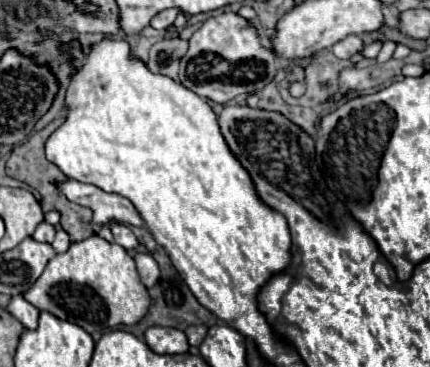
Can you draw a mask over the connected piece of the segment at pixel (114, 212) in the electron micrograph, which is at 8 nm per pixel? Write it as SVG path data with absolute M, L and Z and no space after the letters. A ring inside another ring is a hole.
M65 179L57 183L59 191L73 203L89 207L95 215L95 223L107 225L109 221L121 221L125 225L143 227L143 219L139 217L137 209L121 195L107 193L95 185Z

